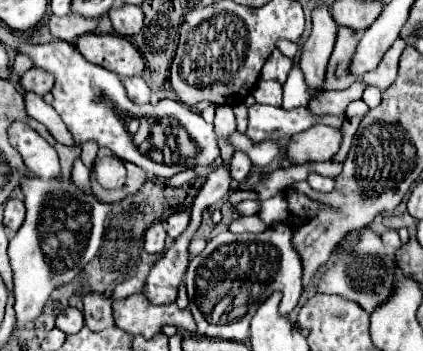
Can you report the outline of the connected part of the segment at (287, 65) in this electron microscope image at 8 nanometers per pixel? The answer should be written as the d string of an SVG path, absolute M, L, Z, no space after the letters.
M278 49L272 51L272 55L268 57L260 79L274 79L278 83L286 83L288 72L292 69L292 59L284 57Z

